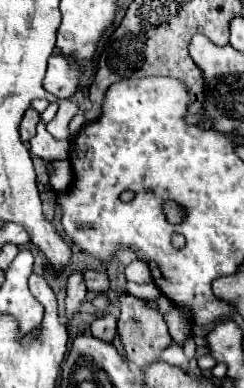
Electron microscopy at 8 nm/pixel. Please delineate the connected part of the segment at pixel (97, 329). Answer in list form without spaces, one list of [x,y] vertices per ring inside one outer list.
[[[103,315],[103,317],[99,317],[99,319],[95,319],[91,323],[91,335],[99,337],[99,339],[103,339],[107,343],[113,341],[115,333],[117,333],[117,319],[111,317],[111,315]]]

